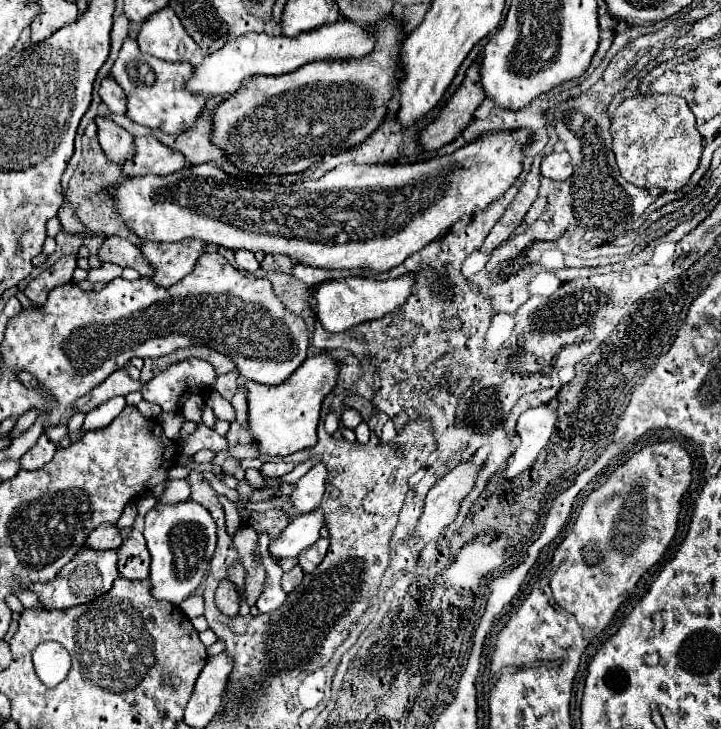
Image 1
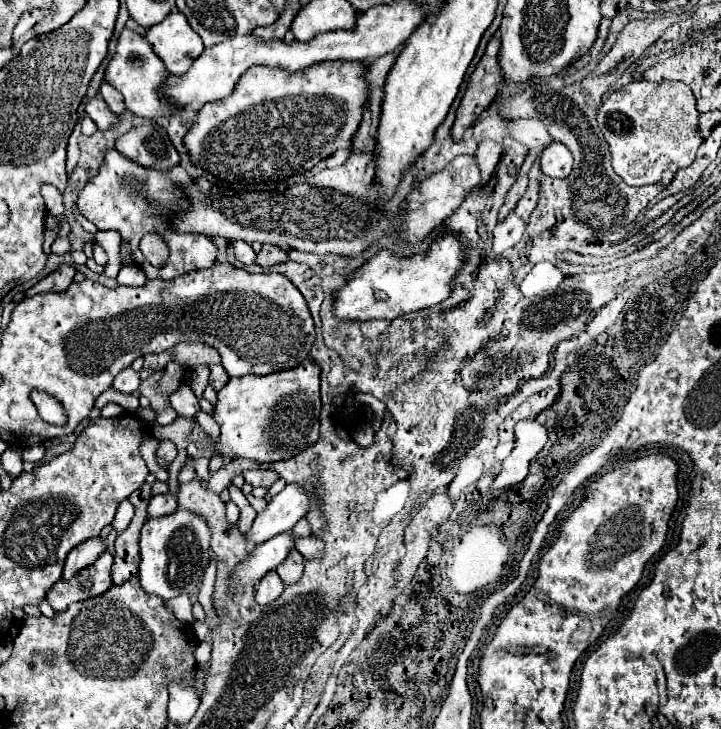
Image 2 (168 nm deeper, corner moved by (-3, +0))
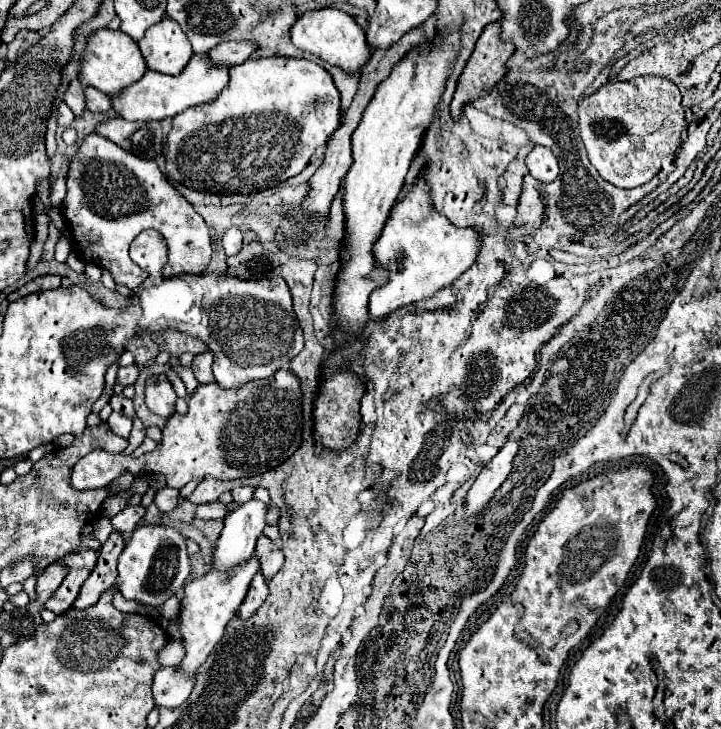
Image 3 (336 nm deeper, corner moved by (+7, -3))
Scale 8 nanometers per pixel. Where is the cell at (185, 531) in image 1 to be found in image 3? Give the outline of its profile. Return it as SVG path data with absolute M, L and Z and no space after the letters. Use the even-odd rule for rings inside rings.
M140 525L134 529L130 541L126 543L118 561L118 579L126 599L138 599L144 605L160 605L172 597L180 587L184 587L192 563L186 553L186 537L170 525Z

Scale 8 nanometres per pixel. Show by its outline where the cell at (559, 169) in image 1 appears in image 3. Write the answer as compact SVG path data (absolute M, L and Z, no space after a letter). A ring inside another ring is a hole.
M536 145L526 157L526 165L530 169L530 175L538 181L554 181L558 177L558 161L548 147Z

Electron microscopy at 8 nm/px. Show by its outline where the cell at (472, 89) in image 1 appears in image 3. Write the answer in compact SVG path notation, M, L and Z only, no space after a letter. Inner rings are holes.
M490 23L490 27L486 27L486 31L482 31L482 35L476 43L476 49L474 49L472 57L468 59L468 63L466 63L466 67L458 79L458 87L456 87L454 99L450 103L450 113L452 113L454 121L460 119L466 103L488 95L488 91L492 91L494 85L506 75L506 61L510 59L512 53L514 53L514 45L500 41L500 23Z

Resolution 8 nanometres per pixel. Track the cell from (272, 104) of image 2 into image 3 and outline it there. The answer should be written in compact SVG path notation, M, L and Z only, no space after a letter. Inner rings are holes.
M290 57L248 59L246 63L230 69L230 81L214 103L190 107L174 117L164 149L166 171L170 179L190 189L208 193L246 195L252 191L270 189L298 175L308 165L314 151L326 147L330 135L340 125L340 93L332 81L332 75L318 63Z

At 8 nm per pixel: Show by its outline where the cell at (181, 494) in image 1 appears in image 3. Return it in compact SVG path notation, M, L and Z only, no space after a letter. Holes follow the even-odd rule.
M130 505L130 507L126 507L122 513L118 513L116 517L112 517L110 521L112 521L112 525L114 525L114 529L116 531L120 531L120 533L126 533L126 531L134 531L136 529L136 525L140 523L140 519L146 515L146 507L142 507L142 505Z

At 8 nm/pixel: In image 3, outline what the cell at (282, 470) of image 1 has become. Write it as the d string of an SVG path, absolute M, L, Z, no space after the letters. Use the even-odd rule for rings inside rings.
M246 485L246 487L236 487L236 489L232 491L232 495L234 495L234 501L238 501L238 503L244 503L244 501L250 501L250 499L252 499L254 491L256 491L256 487L252 487L252 485Z

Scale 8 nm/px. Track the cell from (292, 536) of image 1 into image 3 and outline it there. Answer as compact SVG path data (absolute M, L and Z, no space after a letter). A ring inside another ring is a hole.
M254 555L250 559L246 559L244 563L240 563L238 567L232 567L230 571L208 571L202 577L192 579L190 583L186 583L184 591L184 599L182 599L182 637L184 637L184 647L186 647L186 657L180 663L180 669L186 675L196 675L198 667L202 665L202 661L206 661L206 657L210 655L210 651L218 645L218 641L224 635L226 623L234 617L234 613L238 611L240 603L244 601L250 581L252 577L260 571L260 559Z

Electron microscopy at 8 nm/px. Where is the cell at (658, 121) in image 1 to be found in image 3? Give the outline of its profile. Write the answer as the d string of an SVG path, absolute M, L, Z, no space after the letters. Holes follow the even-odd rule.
M638 77L632 81L612 81L586 97L578 107L580 137L590 163L616 187L632 189L648 183L660 173L664 157L676 155L684 129L684 109L678 87L664 77Z

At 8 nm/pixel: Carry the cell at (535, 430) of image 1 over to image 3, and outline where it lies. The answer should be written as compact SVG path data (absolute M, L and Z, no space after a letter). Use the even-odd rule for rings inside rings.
M508 439L504 443L504 447L500 449L498 459L494 459L494 463L484 465L482 475L478 475L478 479L474 481L474 485L470 487L470 491L466 495L466 515L480 511L492 499L494 491L508 479L508 475L512 471L512 461L514 461L518 449L520 449L520 441Z

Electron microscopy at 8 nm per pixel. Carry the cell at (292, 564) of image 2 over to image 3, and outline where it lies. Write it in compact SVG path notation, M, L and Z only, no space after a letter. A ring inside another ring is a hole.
M262 535L262 539L258 539L256 555L258 555L258 559L262 559L262 575L266 579L272 579L282 569L282 565L284 565L284 553L282 553L282 549L276 547L264 535Z

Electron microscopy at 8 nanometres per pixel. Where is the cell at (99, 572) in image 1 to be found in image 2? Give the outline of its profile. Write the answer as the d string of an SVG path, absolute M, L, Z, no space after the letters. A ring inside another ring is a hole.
M102 552L92 566L80 570L70 580L70 586L58 588L58 604L52 604L52 608L60 612L66 610L72 602L80 602L104 594L112 586L110 568L112 568L112 554Z

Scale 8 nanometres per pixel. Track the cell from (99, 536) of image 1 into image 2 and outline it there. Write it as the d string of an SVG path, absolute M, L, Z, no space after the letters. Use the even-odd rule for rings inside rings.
M90 538L78 544L78 548L74 548L66 558L62 580L70 580L72 576L76 576L76 572L80 572L82 568L88 568L104 550L106 550L106 544L102 538Z

